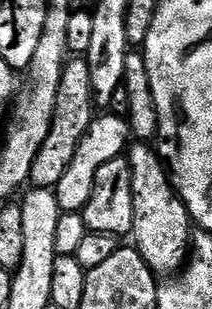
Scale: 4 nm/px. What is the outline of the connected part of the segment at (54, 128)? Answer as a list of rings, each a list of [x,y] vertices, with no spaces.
[[[81,57],[70,58],[65,64],[59,81],[59,93],[55,97],[51,129],[31,165],[28,182],[33,183],[34,188],[56,188],[59,177],[63,177],[67,165],[71,165],[71,157],[75,155],[75,149],[79,149],[79,141],[83,141],[83,137],[90,125],[93,124],[94,118],[95,104],[89,80],[89,64]]]

